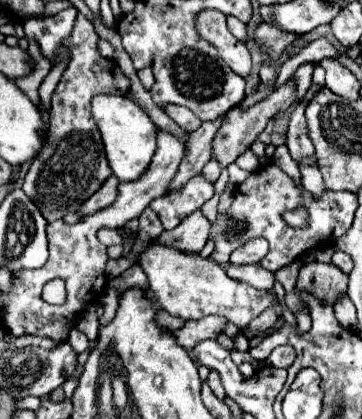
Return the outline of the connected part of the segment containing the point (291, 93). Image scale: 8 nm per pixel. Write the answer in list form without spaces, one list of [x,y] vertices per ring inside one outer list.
[[[289,78],[283,86],[275,88],[265,100],[253,104],[251,108],[247,108],[247,110],[231,108],[231,110],[227,112],[225,120],[223,120],[221,130],[217,132],[217,138],[213,140],[213,156],[221,162],[221,166],[229,166],[231,162],[235,162],[235,158],[237,158],[239,154],[243,154],[243,152],[253,144],[253,140],[257,138],[257,134],[263,132],[265,124],[267,124],[275,114],[279,114],[279,112],[283,112],[283,110],[287,110],[289,106],[295,104],[295,100],[297,100],[295,96],[297,96],[297,86],[295,86],[295,80]]]

